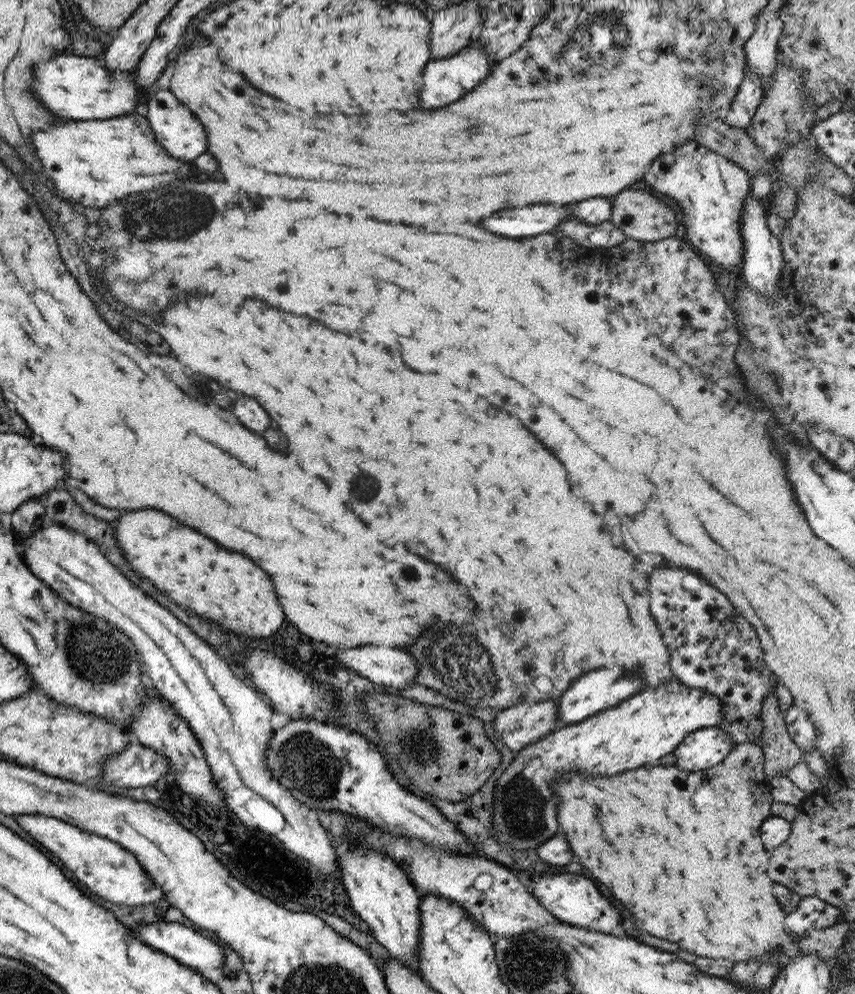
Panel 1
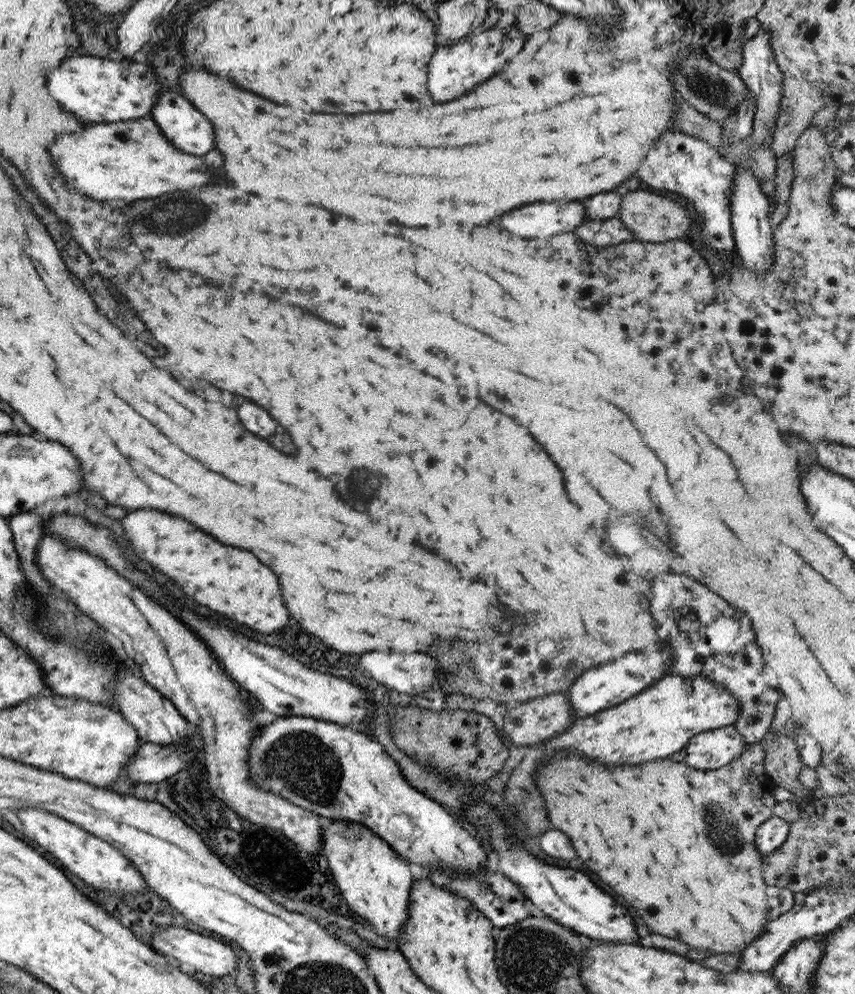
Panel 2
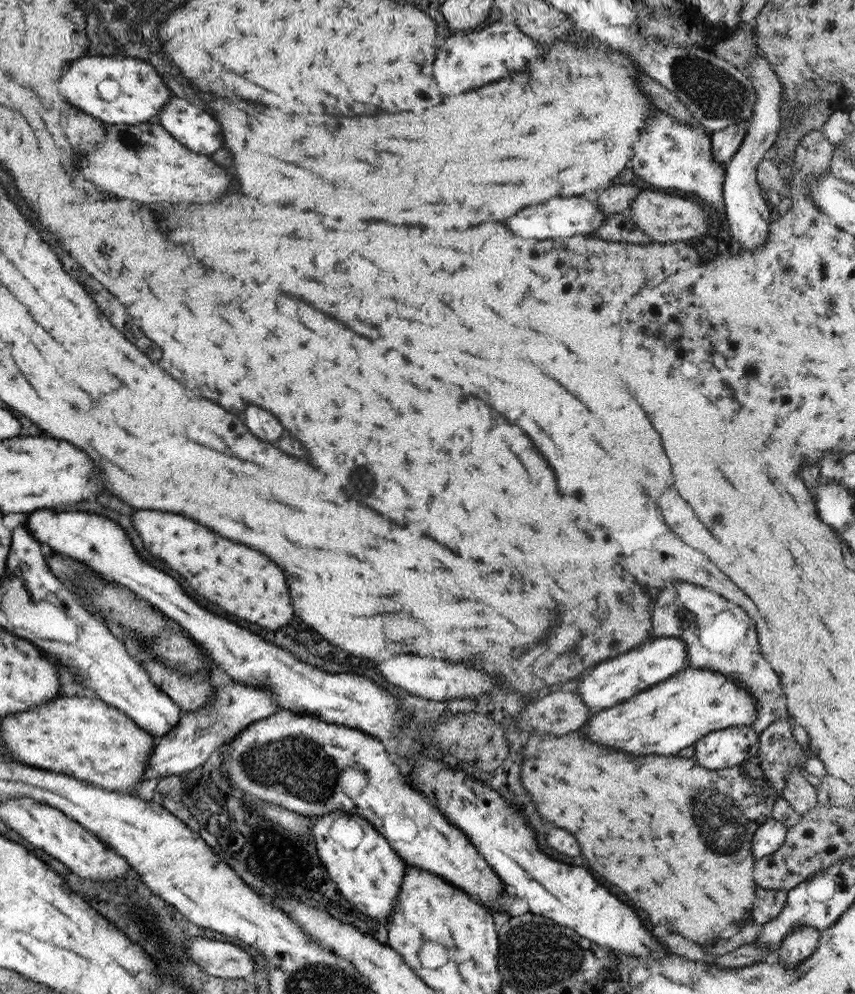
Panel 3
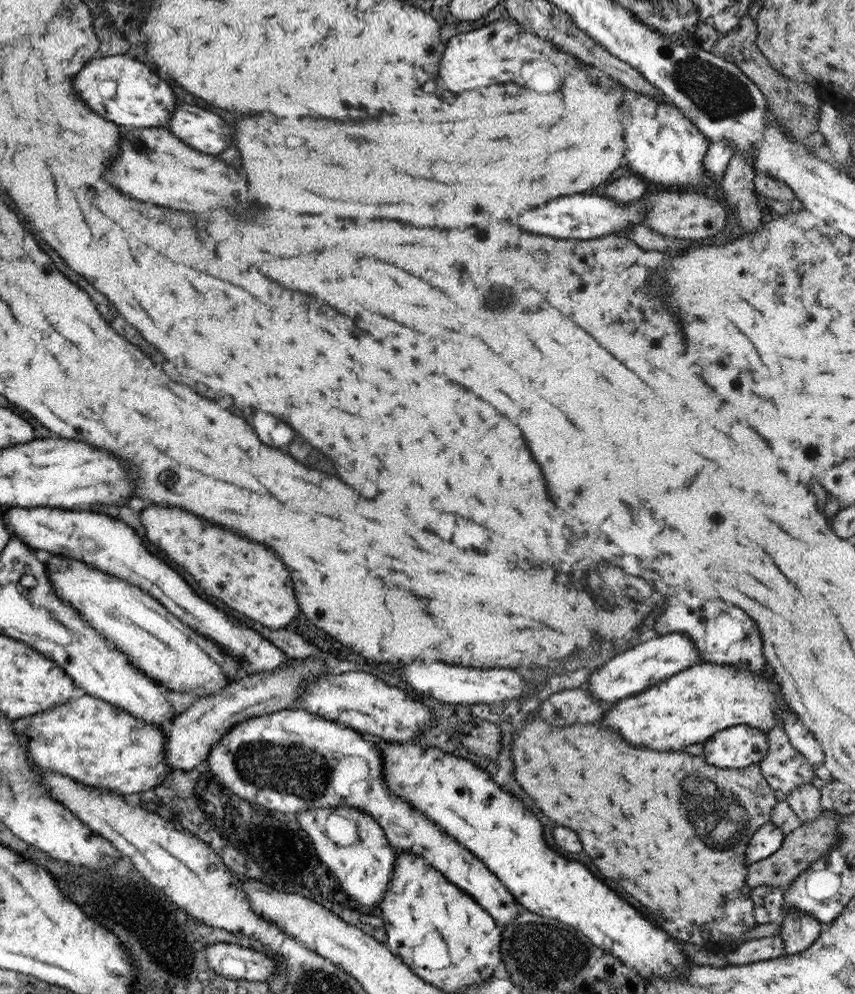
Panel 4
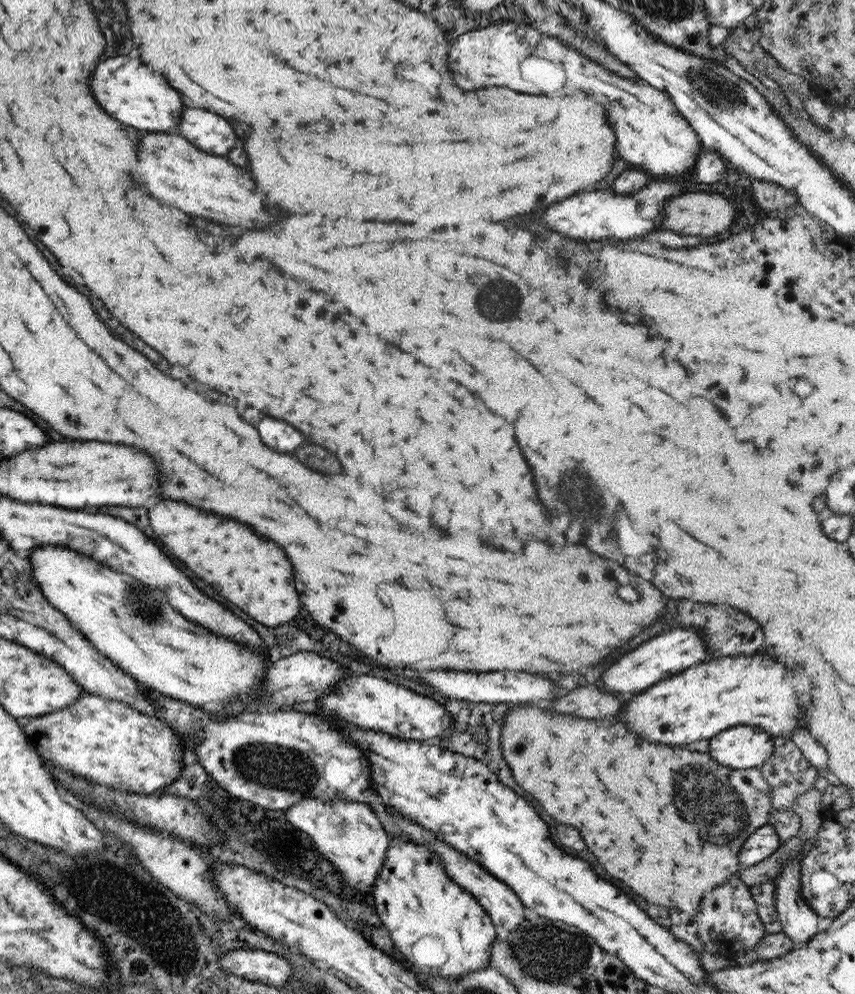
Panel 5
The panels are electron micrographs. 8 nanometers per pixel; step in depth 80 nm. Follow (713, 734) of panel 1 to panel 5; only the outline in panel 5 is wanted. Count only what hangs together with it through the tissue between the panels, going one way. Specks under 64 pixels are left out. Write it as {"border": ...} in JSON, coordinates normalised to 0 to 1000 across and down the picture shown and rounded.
{"border":[[[862,729],[833,740],[827,759],[839,769],[857,775],[888,773],[902,761],[903,743],[891,732]]]}

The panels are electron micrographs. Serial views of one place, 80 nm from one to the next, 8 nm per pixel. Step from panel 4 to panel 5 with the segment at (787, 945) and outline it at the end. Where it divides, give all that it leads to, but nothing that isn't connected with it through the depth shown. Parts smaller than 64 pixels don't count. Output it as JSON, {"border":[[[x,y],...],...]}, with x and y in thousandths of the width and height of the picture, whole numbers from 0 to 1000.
{"border":[[[925,862],[912,869],[912,878],[905,883],[905,910],[908,926],[916,937],[929,950],[929,954],[938,952],[960,935],[958,923],[936,900],[936,867]]]}

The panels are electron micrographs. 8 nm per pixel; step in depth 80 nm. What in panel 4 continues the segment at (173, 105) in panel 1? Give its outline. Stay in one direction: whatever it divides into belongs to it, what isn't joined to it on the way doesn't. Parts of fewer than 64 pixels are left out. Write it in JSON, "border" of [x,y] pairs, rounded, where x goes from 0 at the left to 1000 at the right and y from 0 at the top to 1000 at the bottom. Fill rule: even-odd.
{"border":[[[207,105],[198,131],[219,147],[241,156],[256,155],[270,145],[270,133],[254,117],[223,105]],[[256,135],[256,139],[254,139]]]}

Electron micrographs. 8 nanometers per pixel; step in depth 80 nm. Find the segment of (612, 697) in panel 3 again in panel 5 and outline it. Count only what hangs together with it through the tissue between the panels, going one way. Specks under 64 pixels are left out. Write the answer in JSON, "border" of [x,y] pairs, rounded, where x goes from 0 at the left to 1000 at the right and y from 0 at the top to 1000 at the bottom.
{"border":[[[806,629],[805,631],[787,632],[787,634],[780,634],[780,638],[766,640],[761,644],[752,646],[747,652],[733,656],[719,668],[715,668],[715,672],[710,672],[705,676],[703,684],[708,684],[708,688],[701,688],[701,694],[710,696],[710,698],[719,697],[722,700],[743,700],[760,692],[761,689],[827,662],[828,654],[821,647],[819,636],[813,631]]]}

